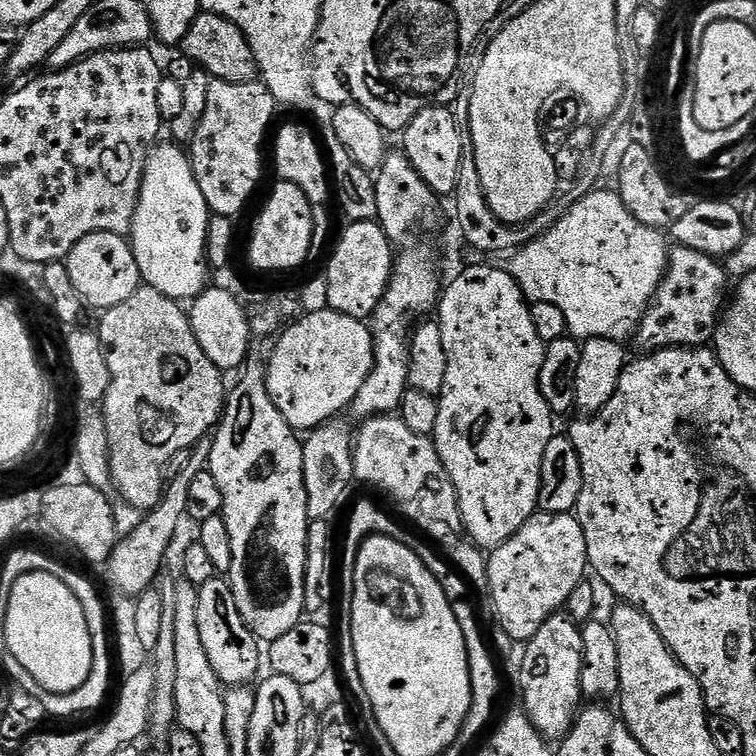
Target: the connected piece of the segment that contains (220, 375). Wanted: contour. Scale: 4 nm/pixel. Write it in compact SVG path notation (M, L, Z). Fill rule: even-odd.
M142 286L126 298L126 302L118 302L118 306L103 309L98 327L100 344L106 354L106 366L110 370L110 386L102 401L102 417L105 420L105 433L108 436L108 469L112 475L111 487L120 491L119 495L129 504L141 510L151 510L160 503L166 487L165 468L175 454L180 450L191 449L203 436L209 435L219 425L226 407L226 387L224 388L225 373L210 358L206 358L206 350L198 346L198 338L194 338L194 330L188 321L188 313L177 301L170 299L158 290Z

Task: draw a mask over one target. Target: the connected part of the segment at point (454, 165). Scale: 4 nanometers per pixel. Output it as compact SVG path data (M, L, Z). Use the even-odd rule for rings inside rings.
M448 106L422 110L402 133L404 155L408 157L414 170L418 170L422 182L426 182L426 186L430 186L430 190L440 198L451 197L455 193L458 186L458 166L462 166L462 150L466 147L466 136L462 131L461 121L460 124L456 121L452 110Z

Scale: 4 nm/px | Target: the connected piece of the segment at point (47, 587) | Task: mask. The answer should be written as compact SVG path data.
M26 572L14 582L10 598L6 601L4 624L10 654L26 669L38 686L46 686L54 694L70 694L90 678L92 669L92 639L86 609L74 598L70 586L49 572Z

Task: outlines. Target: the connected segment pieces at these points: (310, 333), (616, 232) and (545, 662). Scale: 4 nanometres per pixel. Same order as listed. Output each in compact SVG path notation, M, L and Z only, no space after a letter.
M331 308L322 310L321 312L309 312L301 315L301 320L296 320L284 333L279 333L280 341L276 344L276 349L272 352L272 357L266 360L266 383L268 393L274 402L274 406L278 406L278 410L282 414L282 418L286 418L288 427L295 430L297 433L304 434L313 428L318 428L322 424L329 423L340 411L351 409L354 398L358 394L358 390L362 390L362 382L366 382L366 378L372 369L372 329L363 320L355 320L341 312L334 312Z
M597 190L574 202L574 206L570 206L563 218L546 230L546 234L511 253L509 260L512 261L506 264L506 270L518 282L529 301L550 302L550 306L558 306L573 337L586 341L593 336L601 336L624 342L640 325L640 319L668 271L670 244L660 236L663 235L657 229L638 222L638 218L626 210L619 191Z
M557 614L538 629L538 634L526 642L528 648L524 657L520 660L520 696L524 699L522 711L530 718L533 726L540 731L540 735L549 742L559 742L567 736L576 723L576 717L581 711L582 693L580 690L580 679L582 678L582 658L584 657L584 643L580 633L581 625L577 624L567 614Z

